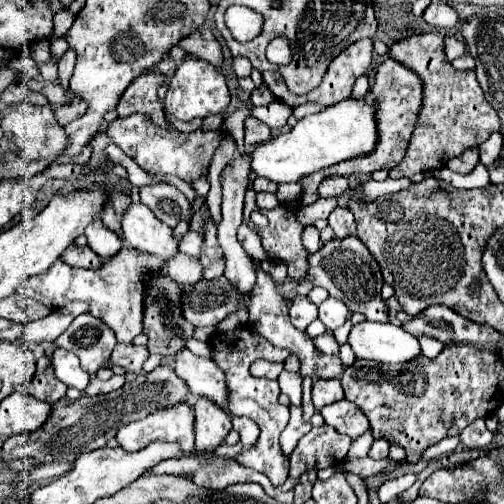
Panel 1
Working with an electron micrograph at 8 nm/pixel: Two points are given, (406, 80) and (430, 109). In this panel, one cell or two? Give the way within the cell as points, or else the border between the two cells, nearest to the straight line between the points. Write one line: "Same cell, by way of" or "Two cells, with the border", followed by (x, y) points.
Two cells, with the border (414, 132), (415, 124), (418, 122), (420, 105), (422, 104), (423, 83), (420, 83), (420, 78), (412, 70), (391, 58)

